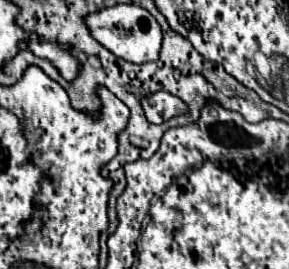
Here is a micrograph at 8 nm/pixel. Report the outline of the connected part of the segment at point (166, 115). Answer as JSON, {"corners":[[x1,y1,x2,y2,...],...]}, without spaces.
{"corners":[[154,92,142,98,142,106,152,124,164,124,178,114,188,114,188,104,170,92]]}

